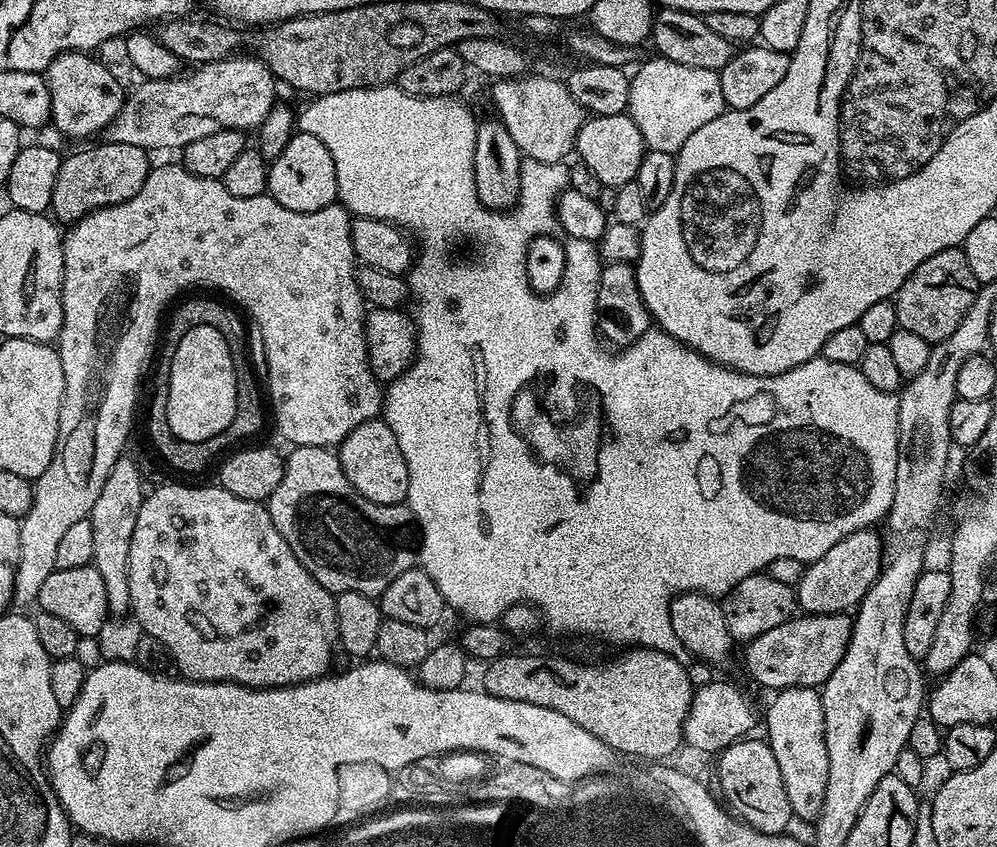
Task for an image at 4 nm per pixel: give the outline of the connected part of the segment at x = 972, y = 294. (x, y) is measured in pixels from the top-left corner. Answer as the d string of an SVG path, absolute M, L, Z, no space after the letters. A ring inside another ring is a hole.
M963 247L938 250L938 254L915 268L896 292L894 303L900 327L918 334L918 338L926 338L928 344L942 342L958 330L981 287L966 263Z

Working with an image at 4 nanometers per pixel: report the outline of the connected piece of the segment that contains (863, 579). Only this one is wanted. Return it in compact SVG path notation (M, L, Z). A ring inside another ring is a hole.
M860 528L842 538L842 542L830 546L822 558L811 561L803 569L800 581L794 588L799 611L809 616L825 616L855 609L870 586L874 586L885 559L884 542L879 531L876 533L872 528Z

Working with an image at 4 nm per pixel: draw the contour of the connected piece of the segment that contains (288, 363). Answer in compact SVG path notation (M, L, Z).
M183 163L160 164L151 169L138 194L121 204L106 206L97 212L87 212L67 229L64 236L64 281L62 282L62 330L58 337L58 351L62 358L62 370L64 371L64 397L60 407L58 418L58 438L56 449L52 455L50 466L34 482L32 490L32 505L30 510L20 520L20 553L18 554L18 570L14 576L13 605L36 604L38 590L42 590L46 578L56 571L57 566L54 557L58 551L58 541L66 534L66 529L74 526L74 522L82 522L89 519L94 510L94 502L97 501L110 477L114 464L125 455L124 443L132 432L132 419L136 416L136 395L140 392L140 379L148 368L148 363L153 363L152 351L156 348L156 331L161 331L160 315L164 307L175 298L179 292L192 288L195 284L205 284L208 288L217 288L220 292L229 292L231 299L245 313L252 315L260 336L264 339L264 356L268 359L268 384L266 380L266 396L270 401L270 412L276 415L276 428L289 440L292 446L318 446L319 448L332 448L339 446L344 441L346 434L367 420L375 420L381 415L384 406L385 389L381 381L377 380L368 361L368 347L366 346L366 334L364 333L364 318L366 315L366 301L360 292L357 280L358 261L354 254L354 246L350 238L353 217L343 204L337 202L326 206L322 210L313 212L299 212L298 210L286 210L282 202L267 194L254 198L234 198L230 190L216 178L202 178L190 174L190 170L184 168Z

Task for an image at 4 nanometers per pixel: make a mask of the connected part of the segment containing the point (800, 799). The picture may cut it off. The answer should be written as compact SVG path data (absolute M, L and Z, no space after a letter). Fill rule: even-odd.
M781 688L768 704L768 736L766 743L774 750L774 759L786 786L786 798L790 798L790 810L797 821L815 822L822 810L822 798L826 794L826 778L830 770L830 758L826 754L826 722L822 710L822 698L815 688Z

